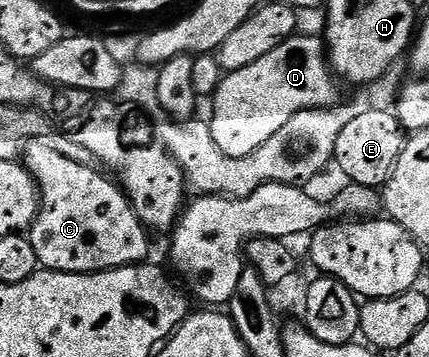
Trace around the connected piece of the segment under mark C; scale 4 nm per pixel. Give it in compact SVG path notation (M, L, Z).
M45 137L29 138L22 147L22 165L40 190L40 211L26 234L30 244L34 244L40 266L63 274L97 274L103 270L143 263L147 259L144 257L148 254L150 234L134 212L127 194L111 177L105 176L99 169L91 170L87 161L75 162L73 158L62 156L54 144L47 142Z

